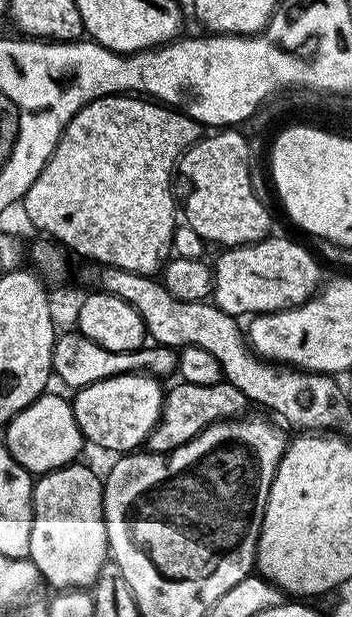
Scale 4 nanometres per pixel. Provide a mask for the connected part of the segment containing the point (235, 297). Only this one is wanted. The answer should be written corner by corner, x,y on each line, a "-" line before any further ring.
268,237
259,243
245,247
232,247
224,250
219,260
213,263
213,302
225,313
236,317
254,317
267,315
270,311
286,311
289,307
299,307
314,299
320,290
320,264
304,249
302,242
291,239
275,239

